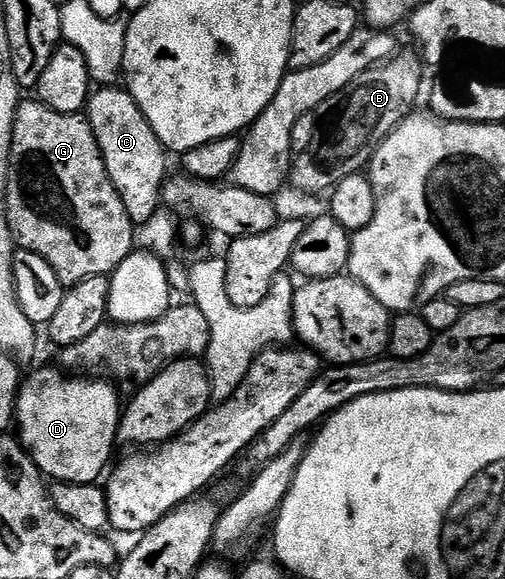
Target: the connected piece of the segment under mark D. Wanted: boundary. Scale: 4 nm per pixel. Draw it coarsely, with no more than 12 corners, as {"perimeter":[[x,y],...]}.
{"perimeter":[[54,368],[19,383],[17,435],[43,477],[95,483],[115,385]]}

